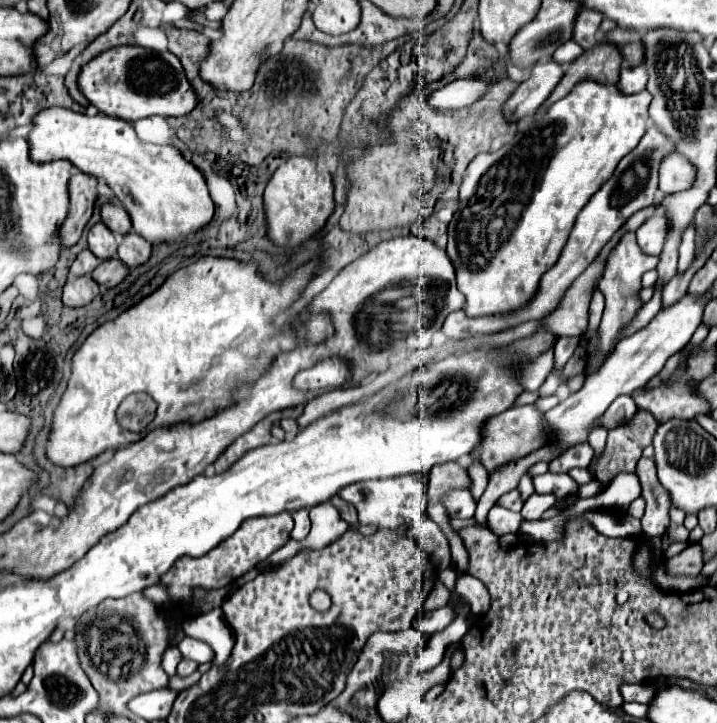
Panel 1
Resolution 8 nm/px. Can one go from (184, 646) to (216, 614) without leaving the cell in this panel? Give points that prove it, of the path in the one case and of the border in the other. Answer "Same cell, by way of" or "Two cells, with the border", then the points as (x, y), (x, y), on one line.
Two cells, with the border (186, 635), (201, 639), (202, 641), (205, 641), (206, 643), (209, 643), (212, 646), (215, 655), (214, 660), (211, 662), (211, 664)

